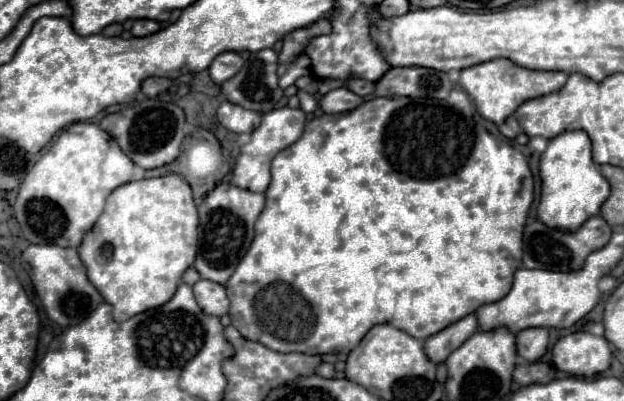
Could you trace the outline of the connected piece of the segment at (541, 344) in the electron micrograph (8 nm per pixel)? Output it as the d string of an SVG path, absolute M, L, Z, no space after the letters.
M543 327L537 329L523 329L517 333L517 353L525 361L539 361L541 355L547 351L549 333Z

